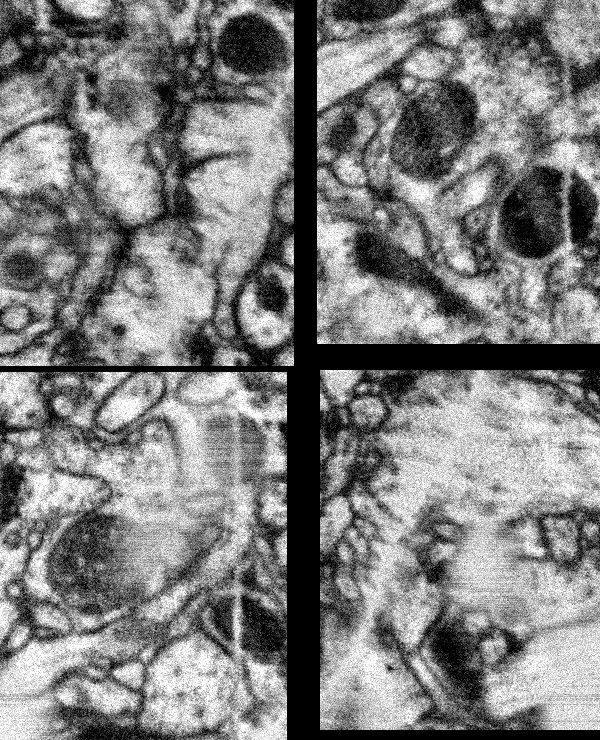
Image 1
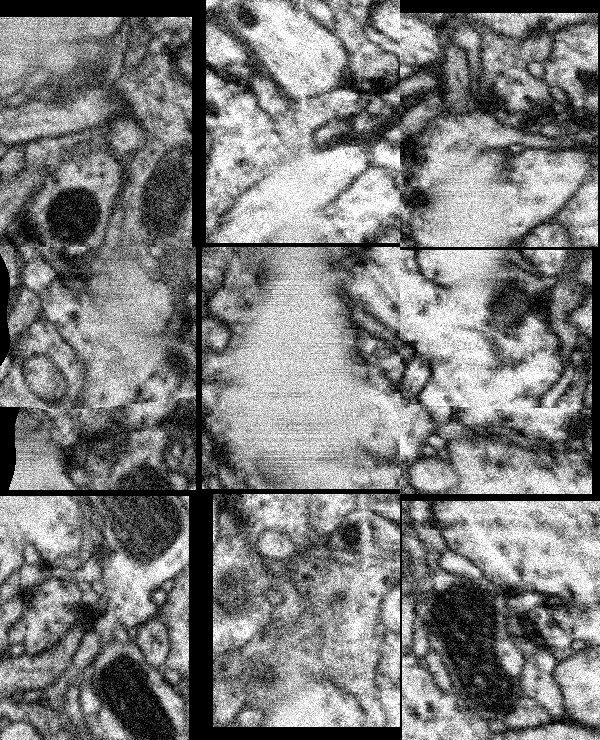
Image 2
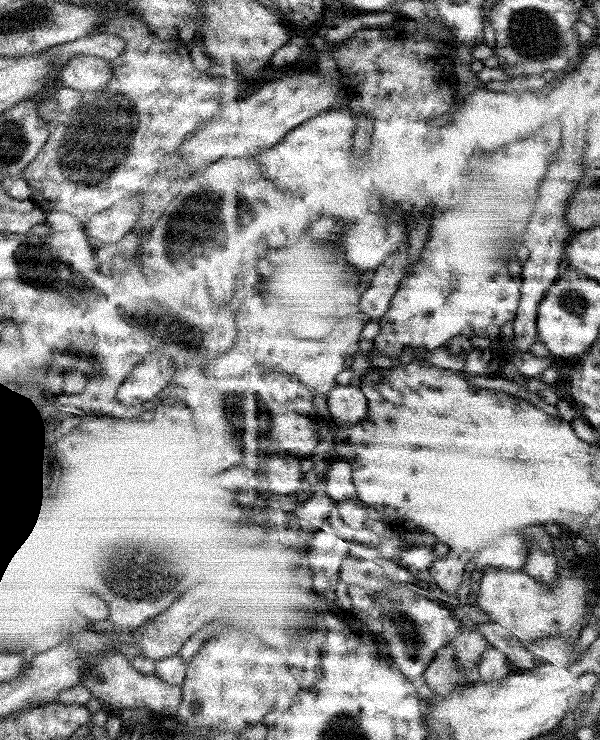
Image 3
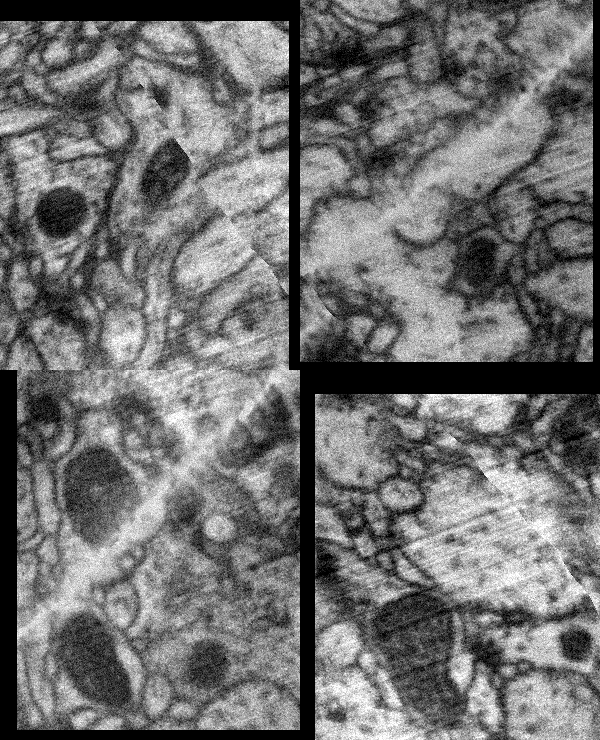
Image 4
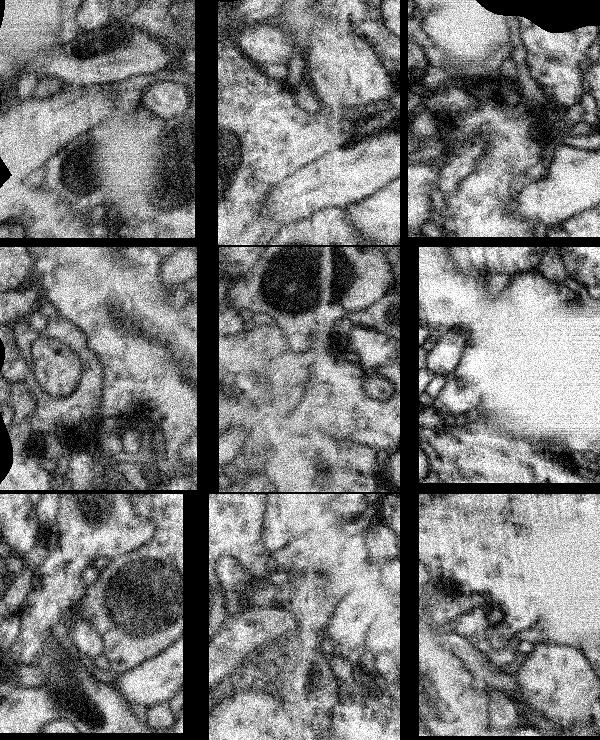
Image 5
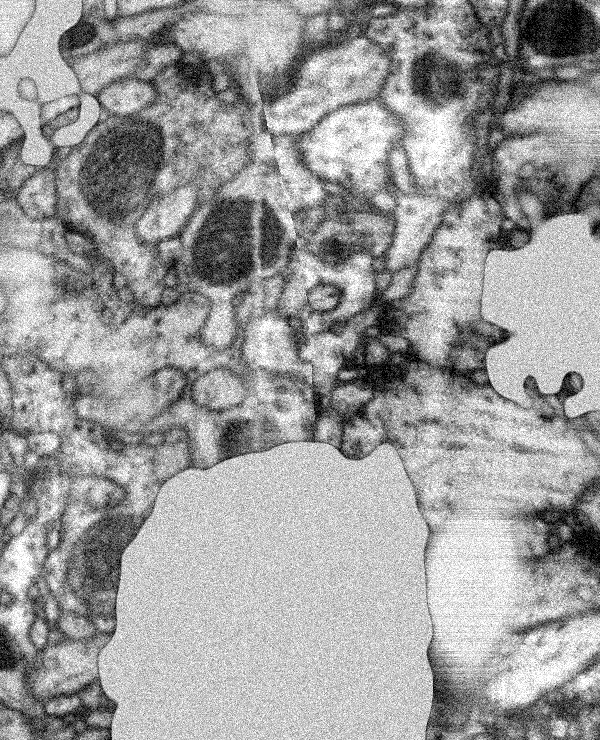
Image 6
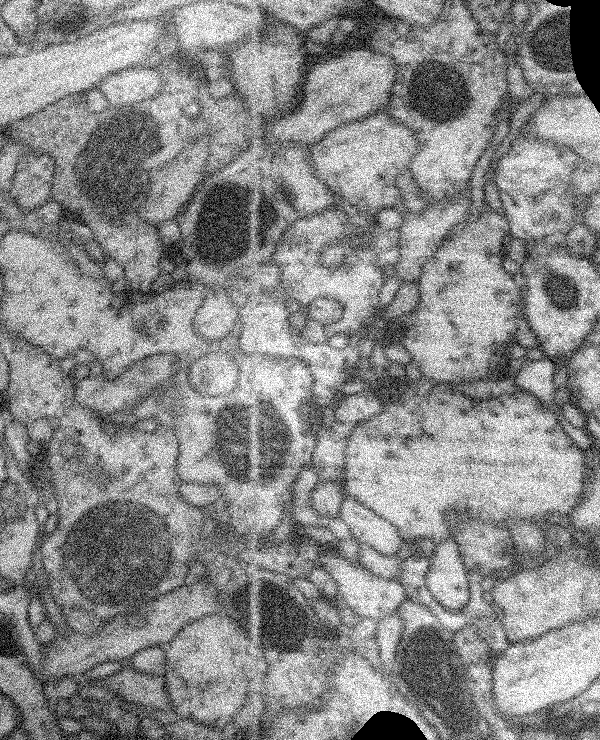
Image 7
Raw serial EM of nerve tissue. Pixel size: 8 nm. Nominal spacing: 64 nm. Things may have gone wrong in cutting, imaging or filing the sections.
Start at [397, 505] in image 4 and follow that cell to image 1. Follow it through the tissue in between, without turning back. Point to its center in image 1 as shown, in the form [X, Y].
[366, 412]

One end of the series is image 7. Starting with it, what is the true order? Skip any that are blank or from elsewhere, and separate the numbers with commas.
7, 6, 1, 3, 5, 2, 4

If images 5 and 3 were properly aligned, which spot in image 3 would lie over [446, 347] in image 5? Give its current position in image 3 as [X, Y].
[377, 291]

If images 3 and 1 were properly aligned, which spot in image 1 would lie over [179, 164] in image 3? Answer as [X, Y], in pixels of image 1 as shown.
[516, 150]

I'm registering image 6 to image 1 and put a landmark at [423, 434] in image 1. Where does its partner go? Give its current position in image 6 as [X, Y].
[404, 421]

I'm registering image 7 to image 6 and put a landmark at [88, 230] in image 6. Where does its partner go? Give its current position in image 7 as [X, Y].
[85, 216]

